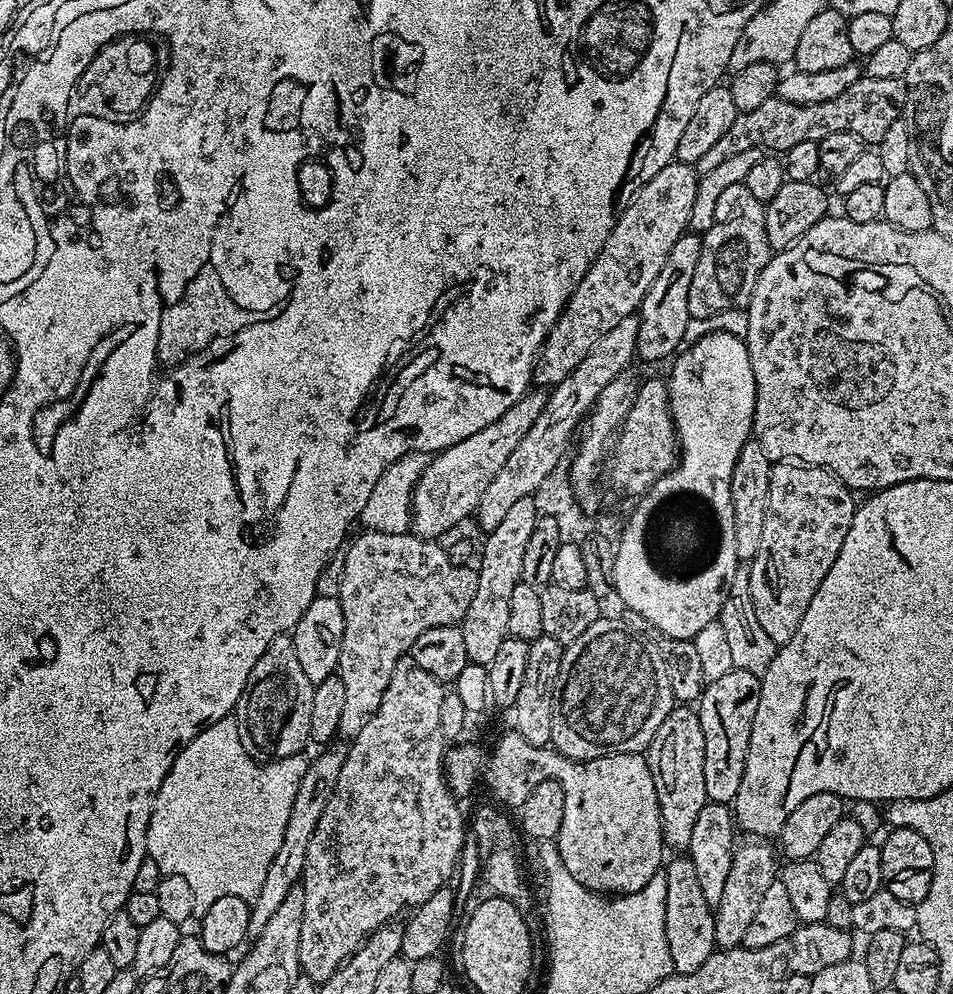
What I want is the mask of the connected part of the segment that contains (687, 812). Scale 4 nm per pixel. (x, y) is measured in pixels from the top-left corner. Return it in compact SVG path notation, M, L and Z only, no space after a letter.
M676 706L658 726L658 734L646 749L648 769L652 775L652 788L658 794L660 807L660 839L663 847L687 850L690 834L694 834L694 821L702 806L710 801L706 794L706 738L702 738L700 713L692 706Z

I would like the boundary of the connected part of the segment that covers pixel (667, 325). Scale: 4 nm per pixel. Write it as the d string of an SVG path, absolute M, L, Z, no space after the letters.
M696 234L680 236L678 242L674 242L674 246L670 249L670 255L666 257L658 278L654 278L650 290L646 290L644 300L638 309L640 325L636 356L639 359L667 361L675 357L678 349L685 343L684 335L687 334L688 324L690 325L692 320L688 305L690 282L694 282L694 270L698 270L698 258L702 254L700 241L701 237Z

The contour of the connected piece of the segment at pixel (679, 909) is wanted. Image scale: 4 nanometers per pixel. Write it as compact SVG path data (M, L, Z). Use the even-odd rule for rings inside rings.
M676 854L672 861L663 865L666 874L666 946L670 946L670 962L675 971L694 974L710 954L717 951L714 938L713 905L706 902L698 883L694 862L686 854Z

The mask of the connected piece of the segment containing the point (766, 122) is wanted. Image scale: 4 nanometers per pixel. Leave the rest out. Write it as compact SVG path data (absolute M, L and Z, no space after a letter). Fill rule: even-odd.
M864 74L858 82L854 82L854 86L838 94L838 98L814 102L814 106L798 106L780 96L771 96L758 106L758 110L737 112L730 130L726 130L726 135L703 158L698 158L695 170L700 176L705 176L721 162L727 162L732 155L745 150L762 148L768 154L783 154L790 150L790 146L798 146L798 142L819 144L826 134L834 134L838 130L857 132L865 145L879 145L882 134L886 134L886 130L901 119L907 89L904 81L898 78L874 78Z

